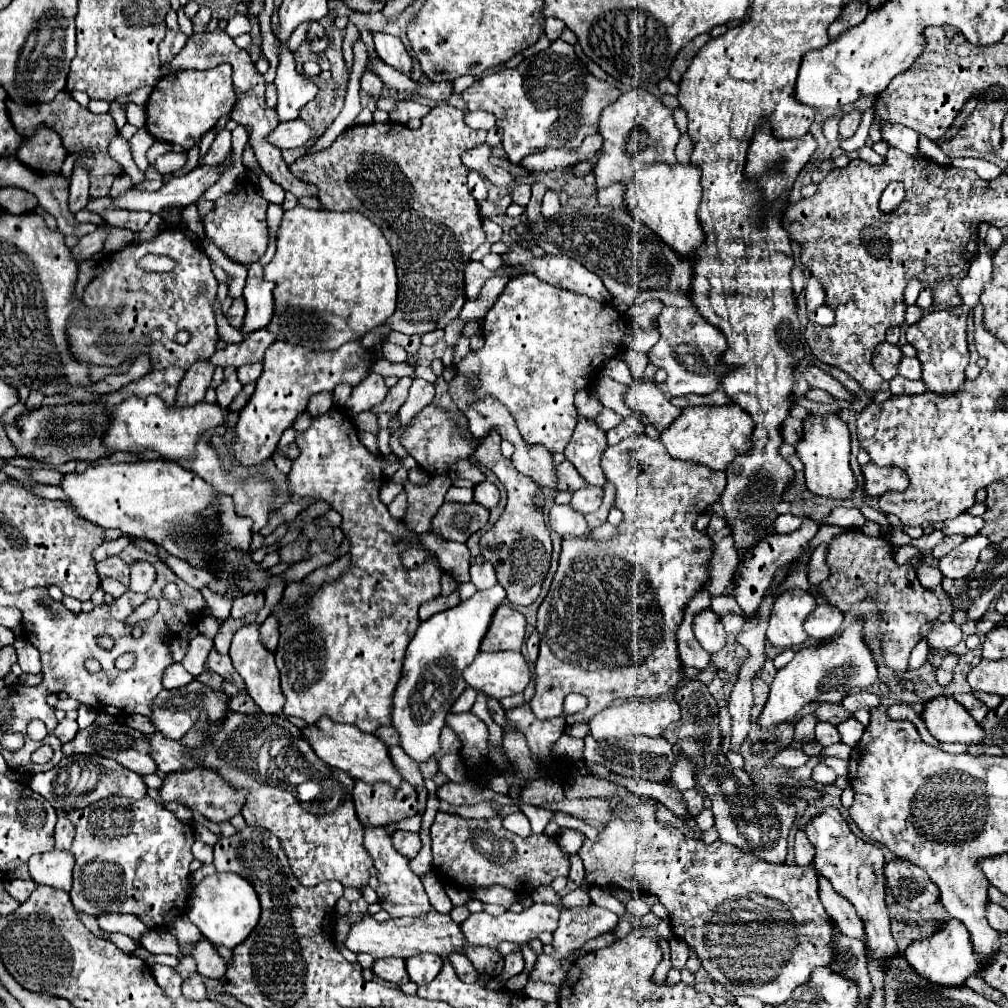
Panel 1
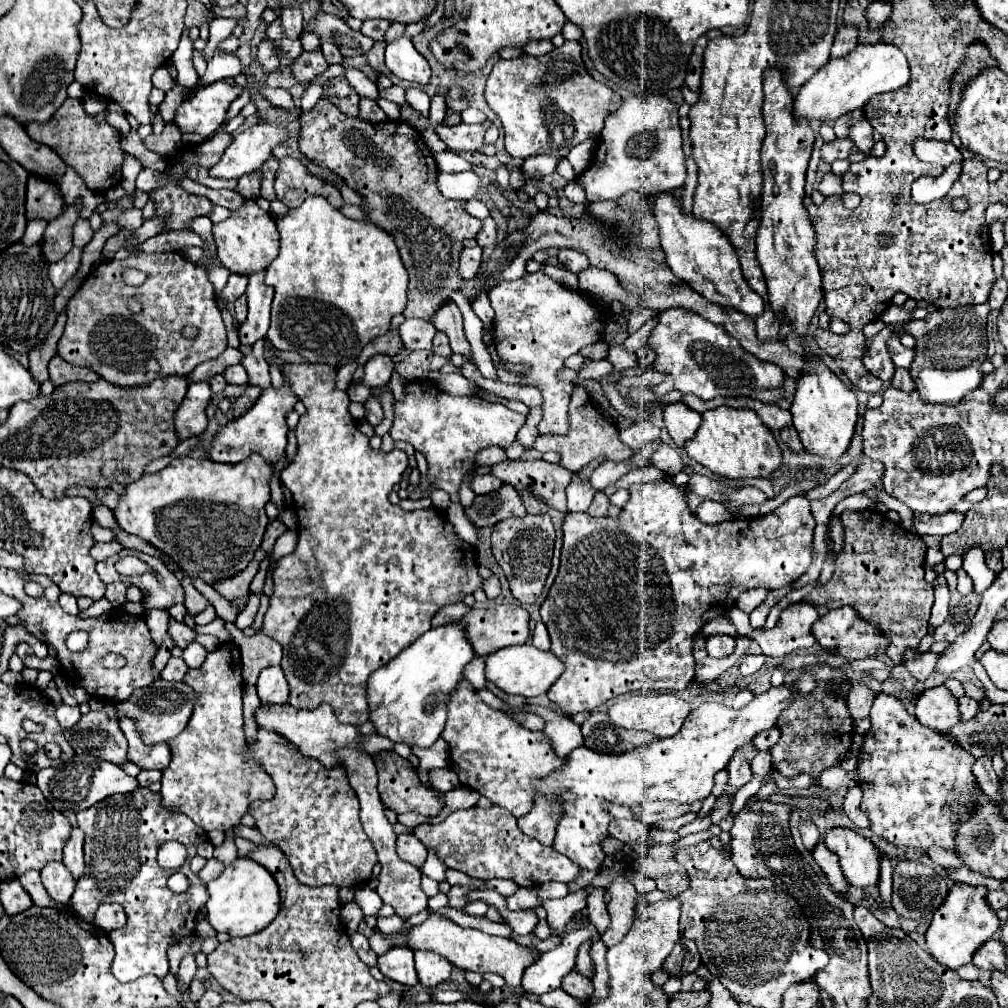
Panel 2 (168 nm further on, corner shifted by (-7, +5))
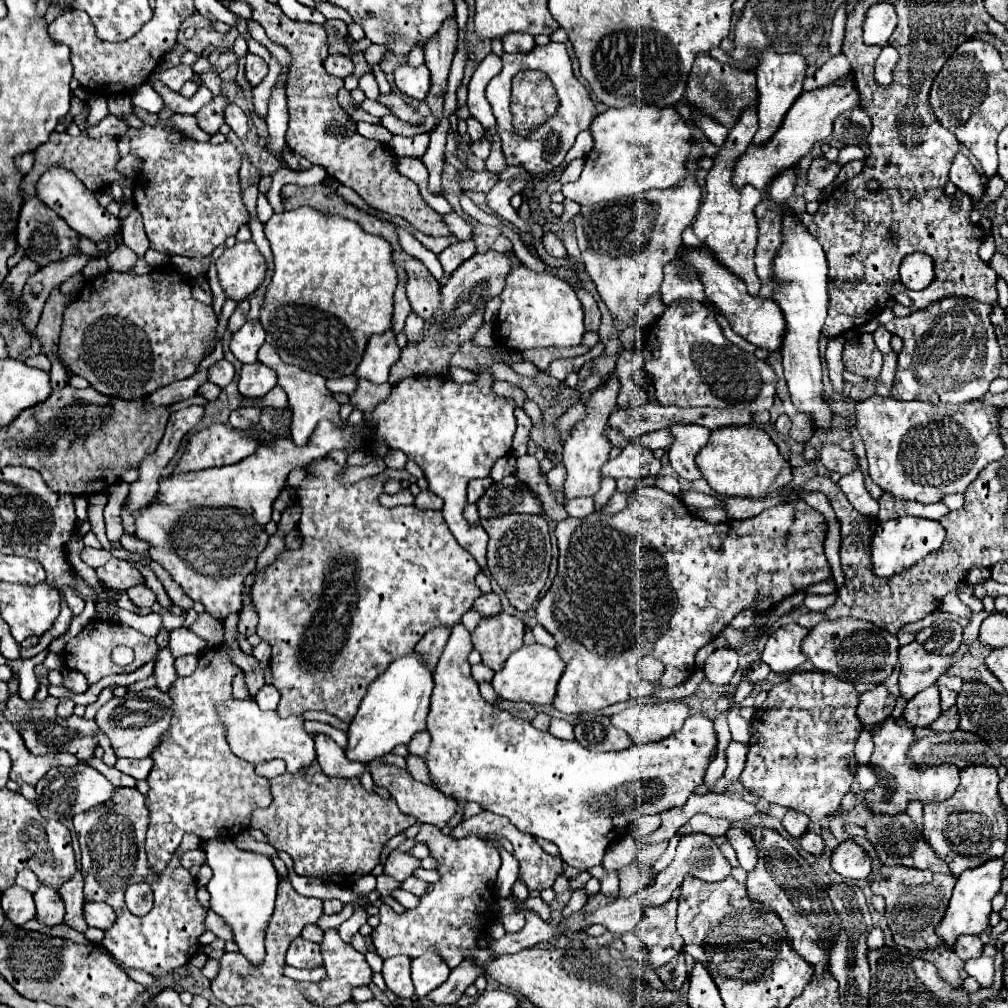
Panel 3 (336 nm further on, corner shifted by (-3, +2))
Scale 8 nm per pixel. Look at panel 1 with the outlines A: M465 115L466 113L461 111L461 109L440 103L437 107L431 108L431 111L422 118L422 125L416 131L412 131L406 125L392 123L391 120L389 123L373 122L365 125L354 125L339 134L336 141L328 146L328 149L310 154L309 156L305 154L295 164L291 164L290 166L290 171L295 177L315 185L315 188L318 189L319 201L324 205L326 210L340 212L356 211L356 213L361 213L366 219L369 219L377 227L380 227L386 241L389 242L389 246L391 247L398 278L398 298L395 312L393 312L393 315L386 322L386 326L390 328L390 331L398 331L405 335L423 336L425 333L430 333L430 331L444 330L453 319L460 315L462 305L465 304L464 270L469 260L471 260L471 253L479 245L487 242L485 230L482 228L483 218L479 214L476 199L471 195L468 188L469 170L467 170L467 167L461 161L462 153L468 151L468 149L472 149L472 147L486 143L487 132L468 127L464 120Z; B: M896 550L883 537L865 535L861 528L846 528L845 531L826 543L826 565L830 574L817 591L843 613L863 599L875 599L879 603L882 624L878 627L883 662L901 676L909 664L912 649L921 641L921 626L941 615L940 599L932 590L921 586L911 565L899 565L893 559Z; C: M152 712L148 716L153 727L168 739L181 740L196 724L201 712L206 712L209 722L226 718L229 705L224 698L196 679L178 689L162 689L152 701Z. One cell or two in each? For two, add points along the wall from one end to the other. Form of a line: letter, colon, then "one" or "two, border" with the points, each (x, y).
A: one
B: one
C: one

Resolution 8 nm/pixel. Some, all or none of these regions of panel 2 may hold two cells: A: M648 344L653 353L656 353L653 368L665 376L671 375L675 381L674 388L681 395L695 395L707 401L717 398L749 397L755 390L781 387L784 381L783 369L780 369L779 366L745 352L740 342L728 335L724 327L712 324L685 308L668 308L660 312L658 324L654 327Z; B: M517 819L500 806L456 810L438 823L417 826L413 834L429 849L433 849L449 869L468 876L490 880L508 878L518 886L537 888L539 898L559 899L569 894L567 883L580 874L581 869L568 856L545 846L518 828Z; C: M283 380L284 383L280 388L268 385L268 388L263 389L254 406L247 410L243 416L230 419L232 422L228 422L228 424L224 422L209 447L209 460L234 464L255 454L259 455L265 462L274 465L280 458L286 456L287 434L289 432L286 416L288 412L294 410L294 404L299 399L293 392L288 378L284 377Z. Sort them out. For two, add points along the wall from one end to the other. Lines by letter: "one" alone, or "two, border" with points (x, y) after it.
A: one
B: two, border (566, 883), (564, 881), (548, 880), (536, 887)
C: one

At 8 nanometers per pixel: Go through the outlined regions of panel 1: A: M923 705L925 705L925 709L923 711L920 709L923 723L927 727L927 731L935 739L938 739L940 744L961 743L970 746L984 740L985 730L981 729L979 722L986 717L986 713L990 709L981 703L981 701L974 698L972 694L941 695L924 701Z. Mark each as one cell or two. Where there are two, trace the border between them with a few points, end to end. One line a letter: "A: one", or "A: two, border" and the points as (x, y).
A: two, border (954, 696), (968, 714), (978, 722)

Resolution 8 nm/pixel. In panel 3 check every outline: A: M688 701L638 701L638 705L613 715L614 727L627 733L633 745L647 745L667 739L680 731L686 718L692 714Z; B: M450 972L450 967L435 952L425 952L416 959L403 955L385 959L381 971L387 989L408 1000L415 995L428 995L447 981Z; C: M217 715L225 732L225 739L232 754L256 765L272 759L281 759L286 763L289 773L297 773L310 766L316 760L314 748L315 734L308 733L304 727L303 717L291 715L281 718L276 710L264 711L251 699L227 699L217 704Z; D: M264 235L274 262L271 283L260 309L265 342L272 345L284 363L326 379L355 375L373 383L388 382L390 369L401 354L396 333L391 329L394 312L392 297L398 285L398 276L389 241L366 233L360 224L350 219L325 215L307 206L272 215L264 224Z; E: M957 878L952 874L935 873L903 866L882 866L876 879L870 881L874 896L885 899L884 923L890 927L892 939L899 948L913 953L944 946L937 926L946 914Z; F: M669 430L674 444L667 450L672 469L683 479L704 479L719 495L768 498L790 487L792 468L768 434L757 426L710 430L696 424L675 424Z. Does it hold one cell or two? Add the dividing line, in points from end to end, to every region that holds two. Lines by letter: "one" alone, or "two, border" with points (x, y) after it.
A: one
B: two, border (413, 959), (410, 962), (410, 978), (415, 994)
C: one
D: two, border (390, 328), (374, 334), (367, 341), (355, 374)
E: one
F: two, border (711, 430), (707, 443), (695, 456), (695, 463), (703, 476)

